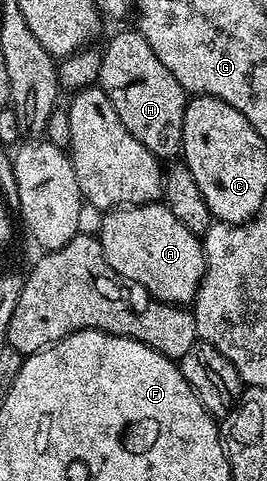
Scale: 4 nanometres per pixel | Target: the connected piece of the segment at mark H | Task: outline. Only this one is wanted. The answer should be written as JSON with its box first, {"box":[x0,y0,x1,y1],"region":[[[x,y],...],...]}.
{"box":[98,31,189,158],"region":[[[139,31],[120,32],[108,45],[103,45],[102,70],[98,86],[110,98],[110,106],[118,110],[122,126],[153,152],[157,158],[172,156],[182,149],[182,118],[189,102],[182,85],[150,50],[150,42]]]}

